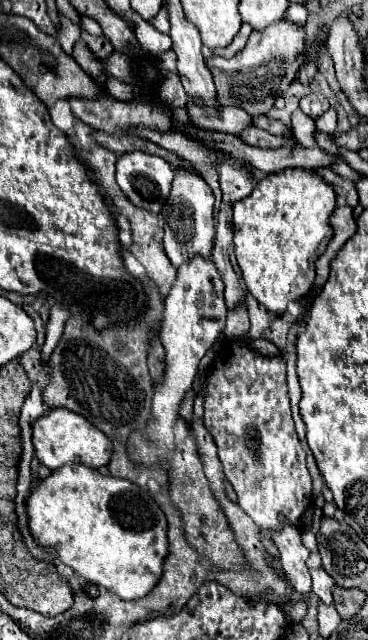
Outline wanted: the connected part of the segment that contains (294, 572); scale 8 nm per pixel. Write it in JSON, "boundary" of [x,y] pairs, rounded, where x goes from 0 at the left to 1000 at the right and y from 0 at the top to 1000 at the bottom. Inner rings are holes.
{"boundary":[[[772,822],[761,831],[739,831],[734,841],[761,859],[761,888],[777,903],[777,909],[815,928],[842,928],[848,922],[848,906],[837,894],[837,872],[842,863],[815,844],[815,828],[793,822]]]}

